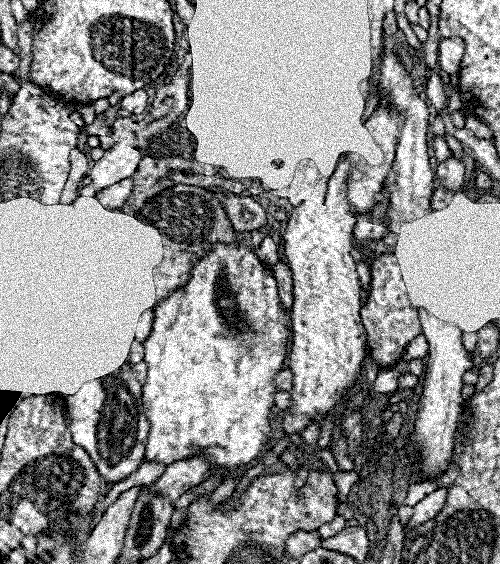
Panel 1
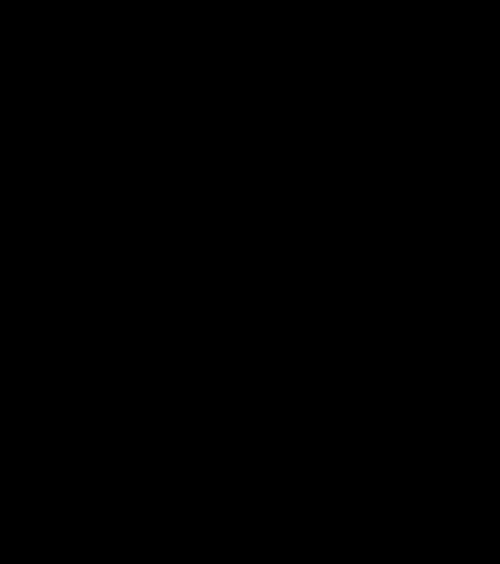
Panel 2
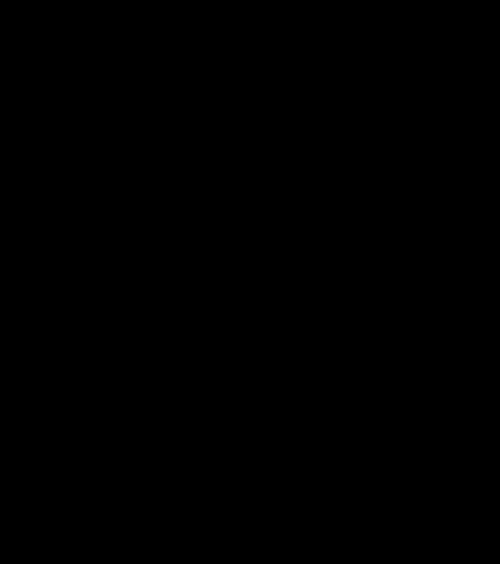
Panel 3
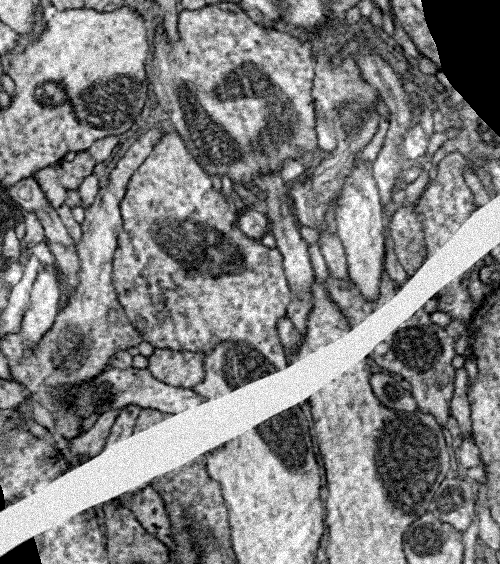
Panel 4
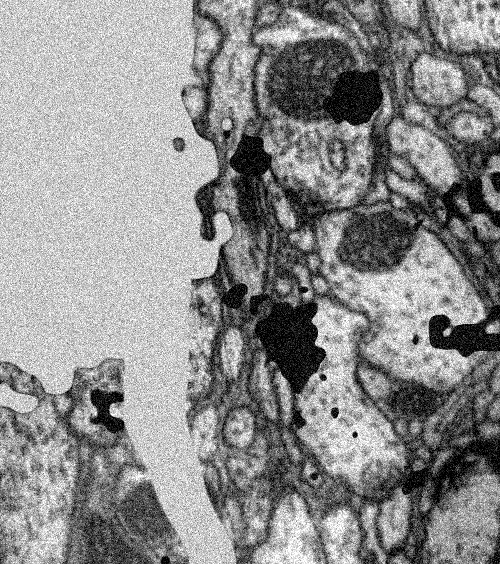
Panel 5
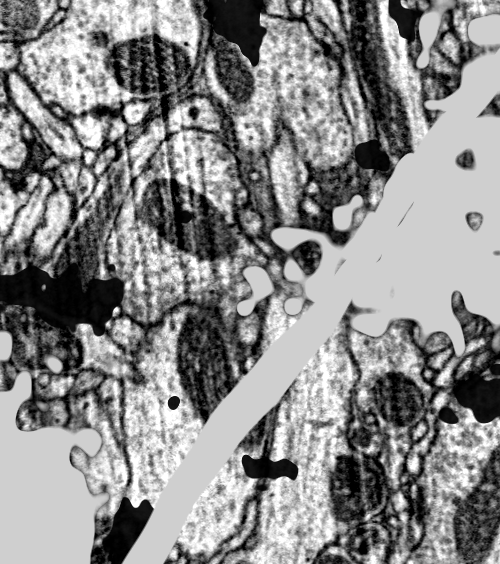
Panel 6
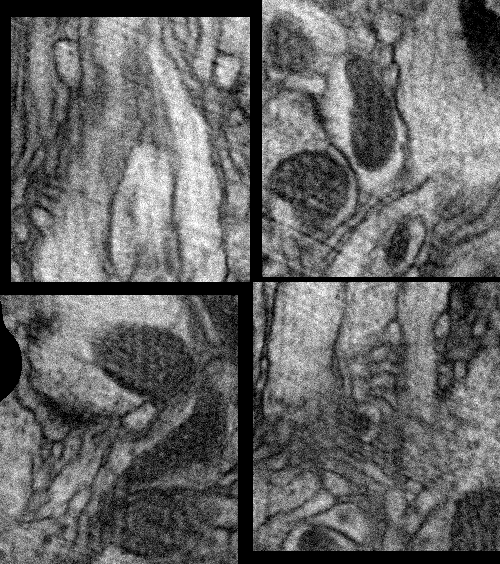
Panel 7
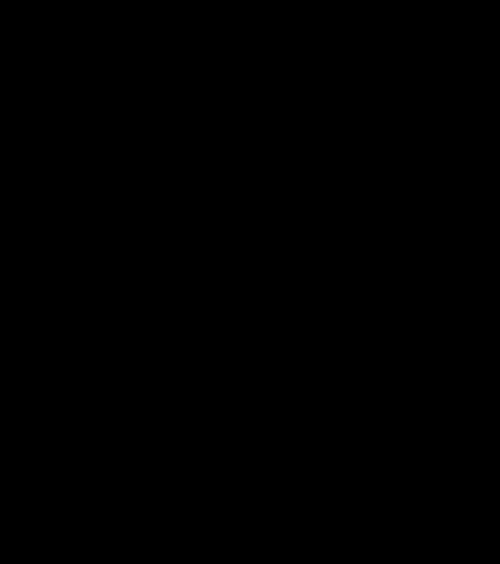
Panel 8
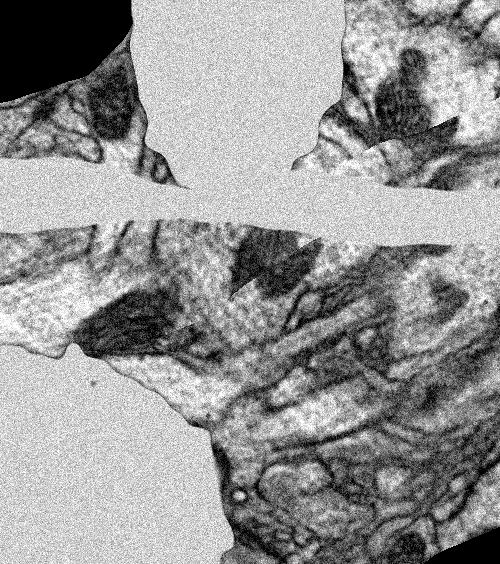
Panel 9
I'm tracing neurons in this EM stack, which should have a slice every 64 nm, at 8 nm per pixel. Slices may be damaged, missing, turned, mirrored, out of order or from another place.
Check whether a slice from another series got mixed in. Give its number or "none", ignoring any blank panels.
5

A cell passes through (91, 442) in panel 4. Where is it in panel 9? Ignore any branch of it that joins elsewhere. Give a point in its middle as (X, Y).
(61, 111)

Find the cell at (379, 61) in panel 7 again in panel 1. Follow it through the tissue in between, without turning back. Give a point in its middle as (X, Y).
(135, 351)

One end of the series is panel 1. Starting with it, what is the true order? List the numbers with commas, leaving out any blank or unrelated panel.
1, 7, 6, 9, 4

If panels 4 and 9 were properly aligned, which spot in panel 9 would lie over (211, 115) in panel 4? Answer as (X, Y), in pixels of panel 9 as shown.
(411, 265)

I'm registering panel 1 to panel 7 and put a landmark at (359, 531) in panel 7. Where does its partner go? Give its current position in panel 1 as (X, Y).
(364, 554)

